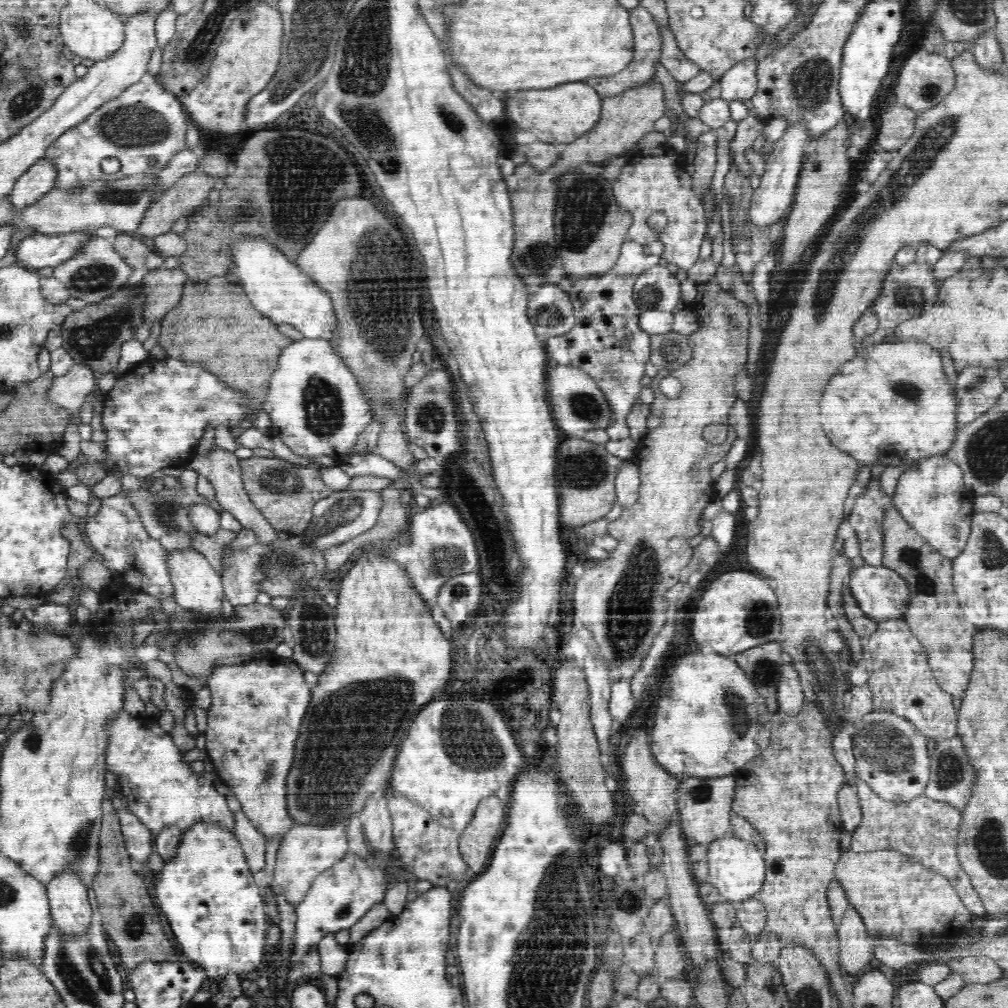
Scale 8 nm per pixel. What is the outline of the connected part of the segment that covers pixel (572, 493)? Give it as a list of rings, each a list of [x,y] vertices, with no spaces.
[[[577,436],[563,437],[558,446],[555,472],[561,522],[576,528],[605,517],[617,502],[615,478],[622,463],[623,459],[610,454],[604,444]]]

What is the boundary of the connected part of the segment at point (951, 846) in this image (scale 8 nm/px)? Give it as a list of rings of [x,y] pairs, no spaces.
[[[857,777],[855,787],[863,813],[862,824],[852,832],[851,850],[872,852],[872,850],[892,849],[922,864],[935,874],[944,877],[956,889],[964,906],[975,915],[984,915],[984,905],[980,895],[972,887],[972,881],[959,863],[958,836],[962,814],[950,804],[930,800],[925,794],[918,795],[911,803],[894,804],[882,800]]]

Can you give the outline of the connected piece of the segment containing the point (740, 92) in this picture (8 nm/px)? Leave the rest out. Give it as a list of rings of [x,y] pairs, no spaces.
[[[753,57],[740,60],[722,74],[721,97],[729,103],[732,100],[751,99],[757,91],[757,62]]]

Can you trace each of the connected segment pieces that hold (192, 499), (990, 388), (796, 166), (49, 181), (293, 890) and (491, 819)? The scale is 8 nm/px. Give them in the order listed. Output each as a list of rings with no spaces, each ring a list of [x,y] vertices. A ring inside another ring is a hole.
[[[185,467],[181,476],[178,477],[176,490],[168,490],[164,486],[160,492],[150,493],[148,489],[138,488],[128,494],[132,505],[140,513],[140,519],[142,519],[150,537],[158,540],[161,546],[168,551],[194,548],[190,534],[198,532],[188,520],[187,508],[190,505],[206,504],[216,510],[217,516],[224,511],[217,500],[206,500],[204,496],[200,496],[196,490],[196,484],[198,484],[198,473]]]
[[[968,366],[957,373],[956,397],[960,400],[960,427],[974,422],[978,416],[998,404],[1007,389],[996,367]]]
[[[803,122],[794,126],[788,126],[784,134],[775,143],[775,147],[765,161],[764,173],[755,183],[755,191],[751,197],[751,205],[748,208],[750,225],[755,228],[766,228],[776,224],[782,216],[785,216],[793,204],[796,185],[806,154],[804,147],[807,144],[807,130]]]
[[[39,159],[18,178],[12,192],[7,196],[15,208],[26,208],[40,200],[46,192],[56,187],[57,170],[55,164]]]
[[[338,821],[337,824],[324,825],[294,824],[282,837],[281,845],[277,850],[275,880],[272,885],[282,890],[284,899],[292,906],[300,904],[314,880],[324,873],[324,870],[340,862],[350,850],[349,840],[344,836],[344,823],[346,822]]]
[[[496,796],[482,800],[475,816],[461,832],[459,838],[460,854],[468,865],[467,880],[472,880],[488,866],[500,830],[504,829],[502,822],[506,820],[504,802]]]

